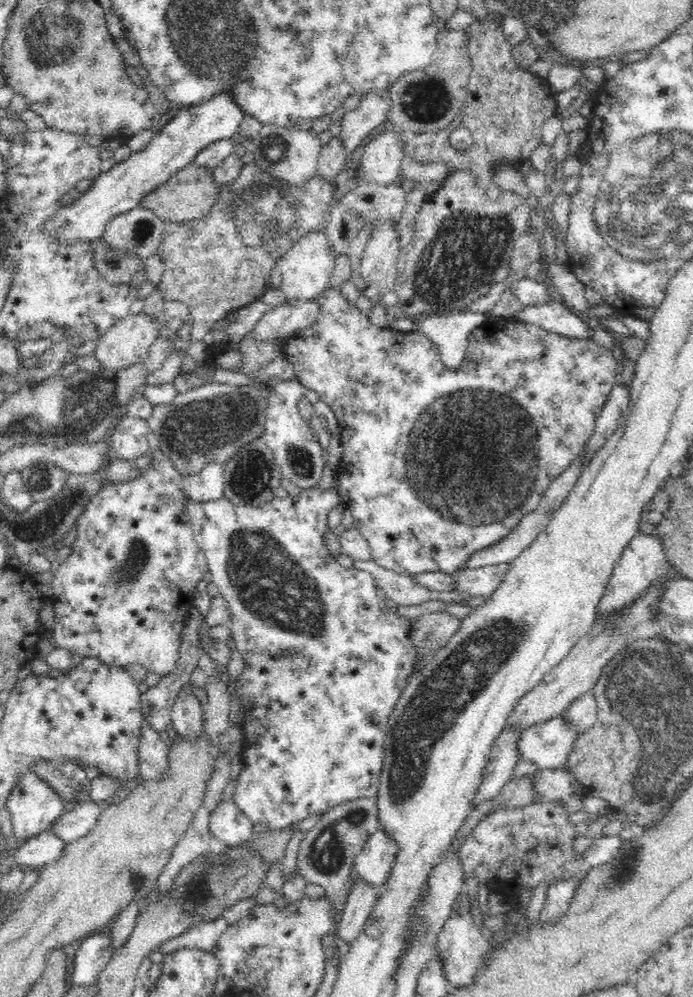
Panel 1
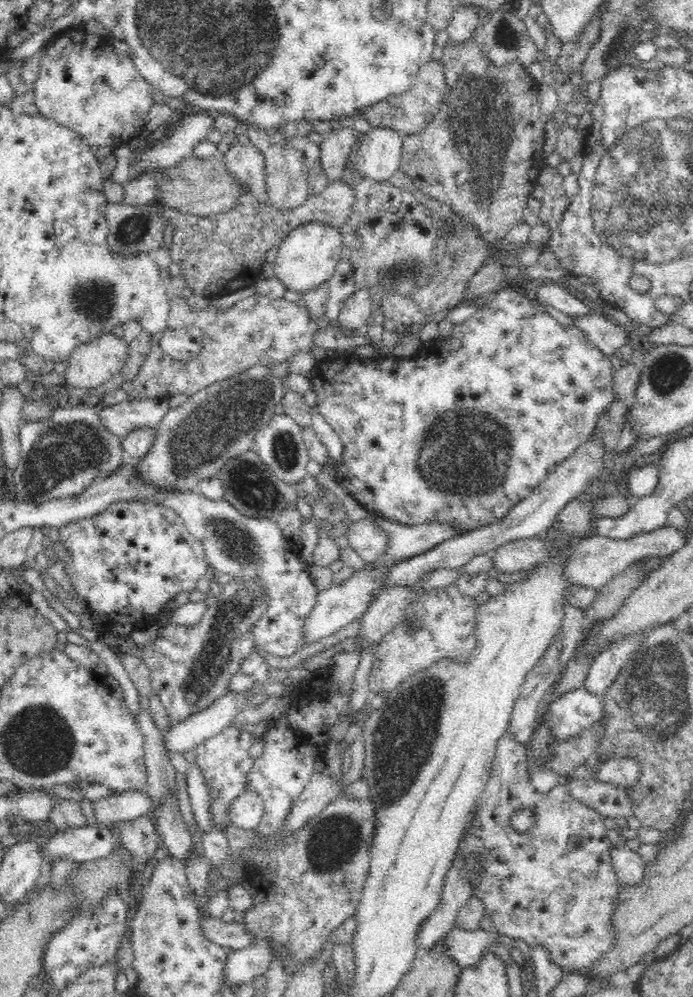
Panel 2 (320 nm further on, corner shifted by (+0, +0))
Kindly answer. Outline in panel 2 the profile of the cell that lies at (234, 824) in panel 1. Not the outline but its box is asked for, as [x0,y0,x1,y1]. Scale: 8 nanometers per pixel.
[230,790,264,830]

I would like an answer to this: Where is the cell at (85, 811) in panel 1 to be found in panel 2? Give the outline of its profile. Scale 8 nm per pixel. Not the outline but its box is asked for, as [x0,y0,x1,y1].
[92,789,154,827]

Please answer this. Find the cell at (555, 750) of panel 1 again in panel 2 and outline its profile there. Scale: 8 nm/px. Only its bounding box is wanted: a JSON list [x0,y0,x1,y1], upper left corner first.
[545,685,603,740]

